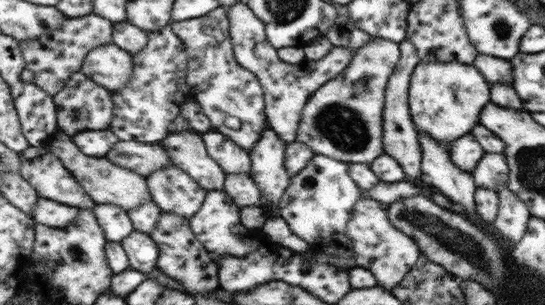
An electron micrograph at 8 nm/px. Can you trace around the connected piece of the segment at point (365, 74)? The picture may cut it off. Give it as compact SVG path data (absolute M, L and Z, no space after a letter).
M372 38L356 49L343 72L319 87L305 103L295 141L347 164L370 164L384 154L385 89L400 56L399 44L384 38Z

